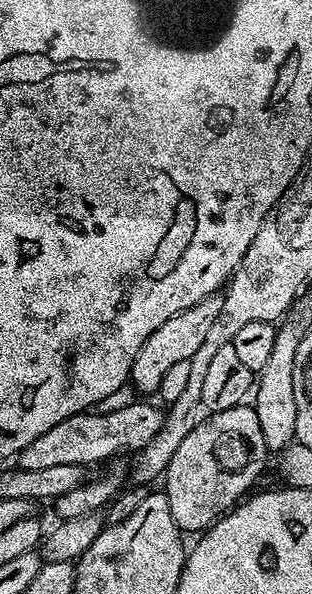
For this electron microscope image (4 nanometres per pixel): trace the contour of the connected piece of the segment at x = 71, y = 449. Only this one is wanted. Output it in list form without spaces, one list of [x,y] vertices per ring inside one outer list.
[[[137,399],[133,404],[129,407],[124,407],[121,411],[114,411],[108,414],[99,414],[94,411],[88,411],[86,413],[78,413],[77,415],[69,415],[69,419],[61,419],[61,423],[57,423],[57,427],[49,427],[49,431],[45,431],[45,435],[41,435],[41,439],[33,439],[33,443],[29,443],[29,447],[25,447],[20,451],[19,456],[17,458],[17,465],[20,469],[44,469],[45,467],[54,467],[59,465],[60,463],[77,463],[78,465],[86,465],[88,467],[94,467],[98,461],[103,461],[102,463],[110,462],[112,459],[118,458],[120,455],[127,455],[123,453],[131,453],[131,455],[138,454],[140,449],[145,448],[145,446],[153,440],[153,438],[157,435],[157,431],[161,431],[161,427],[163,426],[163,418],[165,416],[164,410],[158,404],[155,405],[146,405],[146,400]]]

